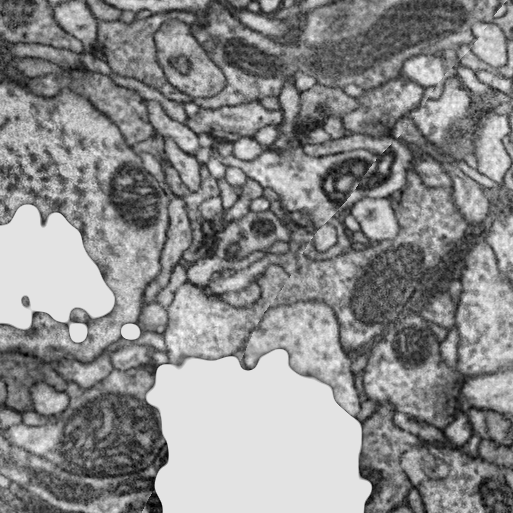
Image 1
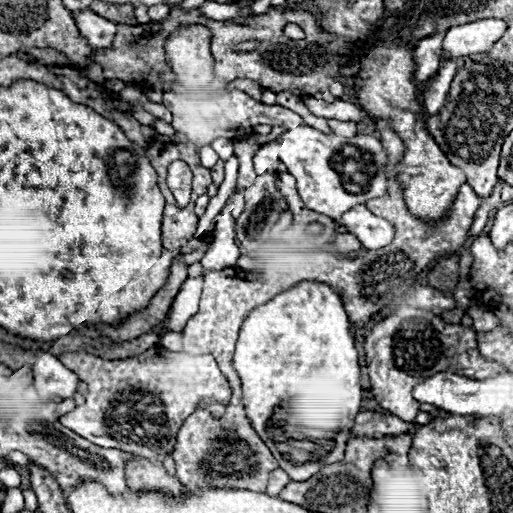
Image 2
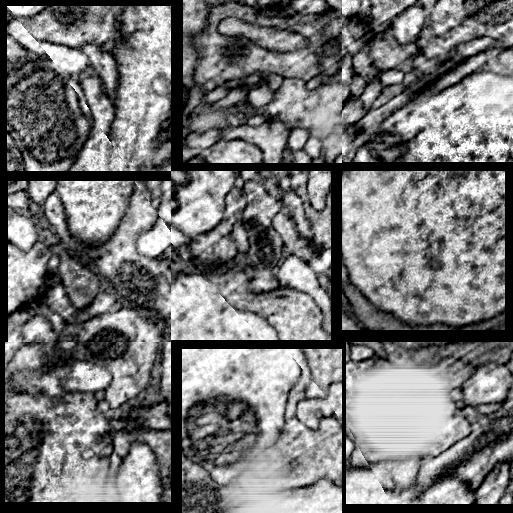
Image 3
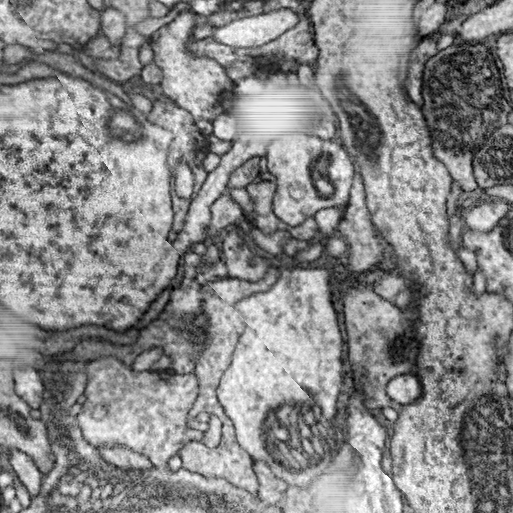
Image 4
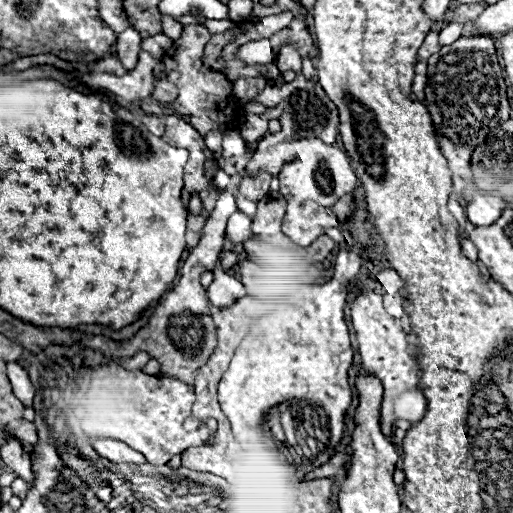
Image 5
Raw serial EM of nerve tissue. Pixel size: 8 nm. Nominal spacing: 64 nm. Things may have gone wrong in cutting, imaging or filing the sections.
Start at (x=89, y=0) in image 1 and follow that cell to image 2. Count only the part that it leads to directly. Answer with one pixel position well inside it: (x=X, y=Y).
(x=122, y=14)

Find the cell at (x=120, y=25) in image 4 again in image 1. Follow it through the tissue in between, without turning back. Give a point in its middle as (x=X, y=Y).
(x=74, y=15)

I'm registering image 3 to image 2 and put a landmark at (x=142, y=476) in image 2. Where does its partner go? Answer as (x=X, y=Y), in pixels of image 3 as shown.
(x=392, y=486)

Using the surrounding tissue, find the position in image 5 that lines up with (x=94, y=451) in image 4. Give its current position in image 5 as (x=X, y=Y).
(x=92, y=453)

